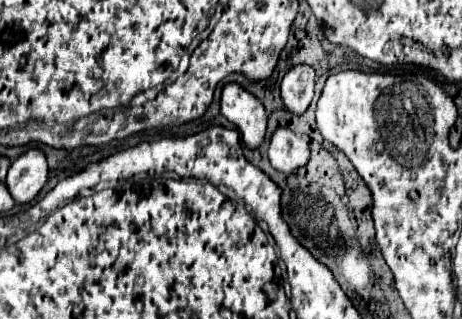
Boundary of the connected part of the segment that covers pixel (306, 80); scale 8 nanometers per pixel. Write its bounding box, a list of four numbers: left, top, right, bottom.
[282,64,316,114]

